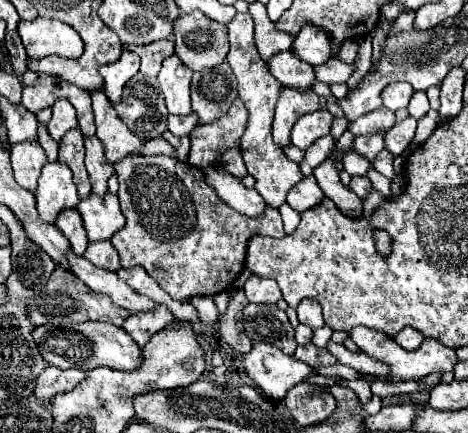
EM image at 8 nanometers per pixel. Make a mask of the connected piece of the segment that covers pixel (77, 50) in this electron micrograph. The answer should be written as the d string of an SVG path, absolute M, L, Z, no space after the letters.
M39 17L33 21L19 21L17 29L31 59L43 59L49 55L75 59L85 49L77 31L63 21Z

